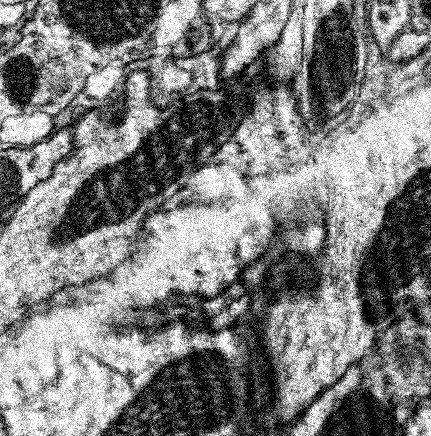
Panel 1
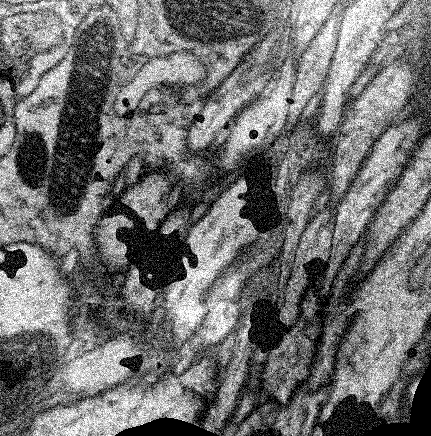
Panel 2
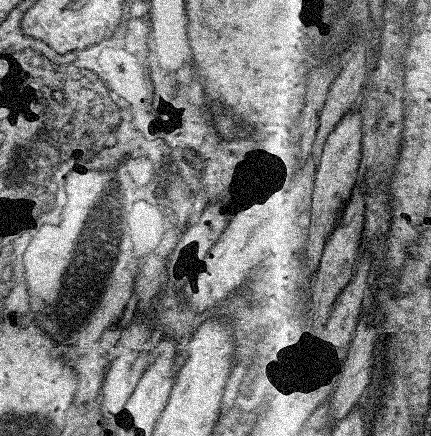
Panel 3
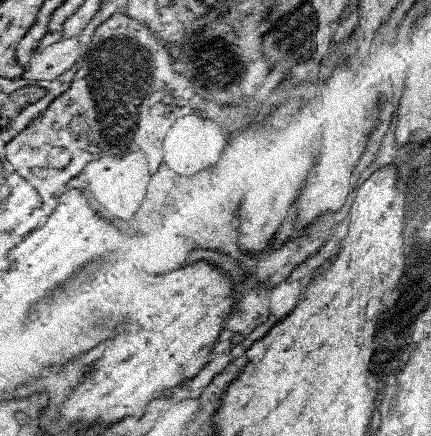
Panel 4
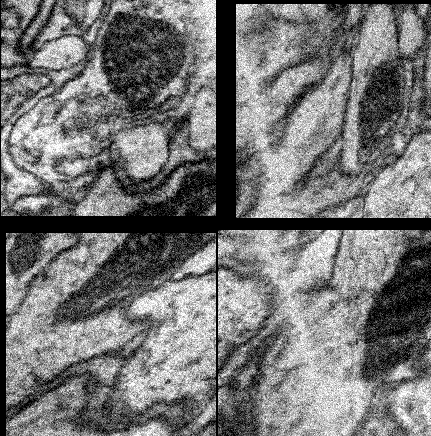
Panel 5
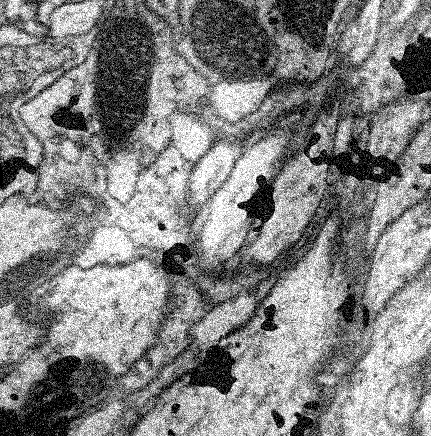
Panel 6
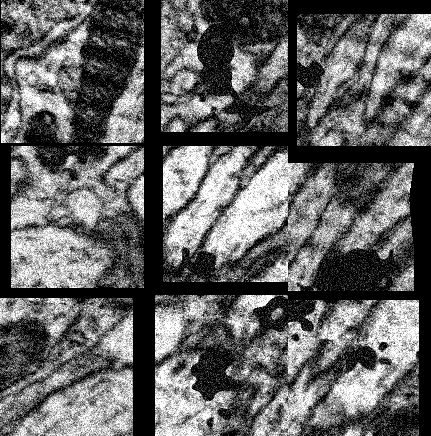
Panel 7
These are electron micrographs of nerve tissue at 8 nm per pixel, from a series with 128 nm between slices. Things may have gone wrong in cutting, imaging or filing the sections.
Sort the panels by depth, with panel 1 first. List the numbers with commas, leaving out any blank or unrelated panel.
1, 5, 4, 6, 7, 2, 3

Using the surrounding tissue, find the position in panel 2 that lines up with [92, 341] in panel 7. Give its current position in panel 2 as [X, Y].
[115, 337]

